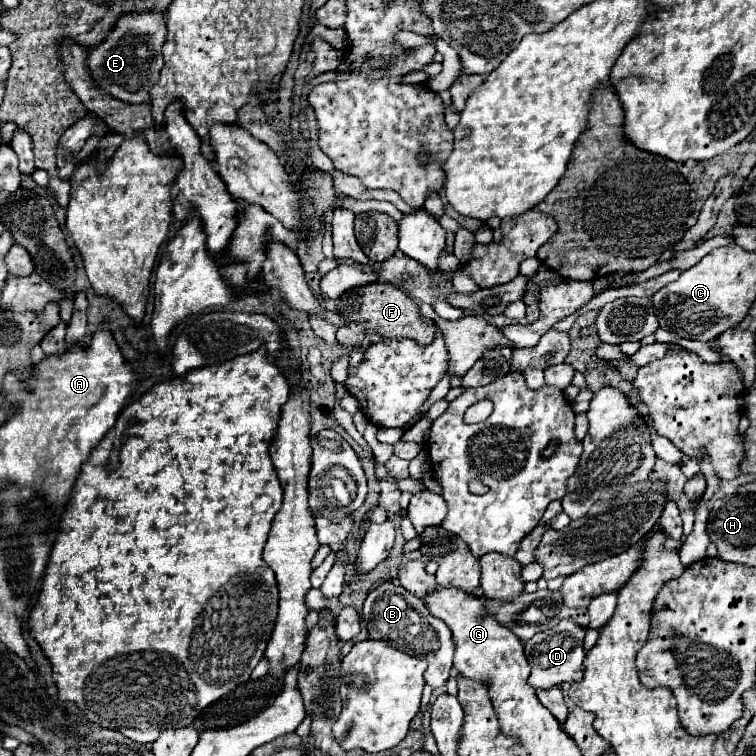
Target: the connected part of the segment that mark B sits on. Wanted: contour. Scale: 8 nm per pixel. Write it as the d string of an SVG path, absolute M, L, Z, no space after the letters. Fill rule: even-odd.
M384 581L376 589L372 589L364 601L362 619L368 629L370 639L380 639L390 647L402 647L410 653L424 655L428 669L424 673L426 683L436 689L452 675L452 657L454 657L454 641L448 625L444 621L436 619L426 605L422 605L422 599L408 593L402 585L396 585L394 581Z

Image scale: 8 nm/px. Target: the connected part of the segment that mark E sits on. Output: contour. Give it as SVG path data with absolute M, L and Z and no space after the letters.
M146 11L146 13L124 13L108 33L108 37L88 49L86 65L90 69L90 77L98 83L98 89L104 93L112 93L114 99L126 103L146 103L150 101L150 87L158 81L162 61L162 45L166 39L166 23L162 11Z

